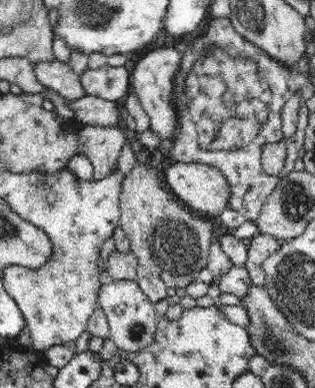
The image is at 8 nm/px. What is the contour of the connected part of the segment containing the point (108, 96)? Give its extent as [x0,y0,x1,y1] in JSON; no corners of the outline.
[81,64,129,102]

